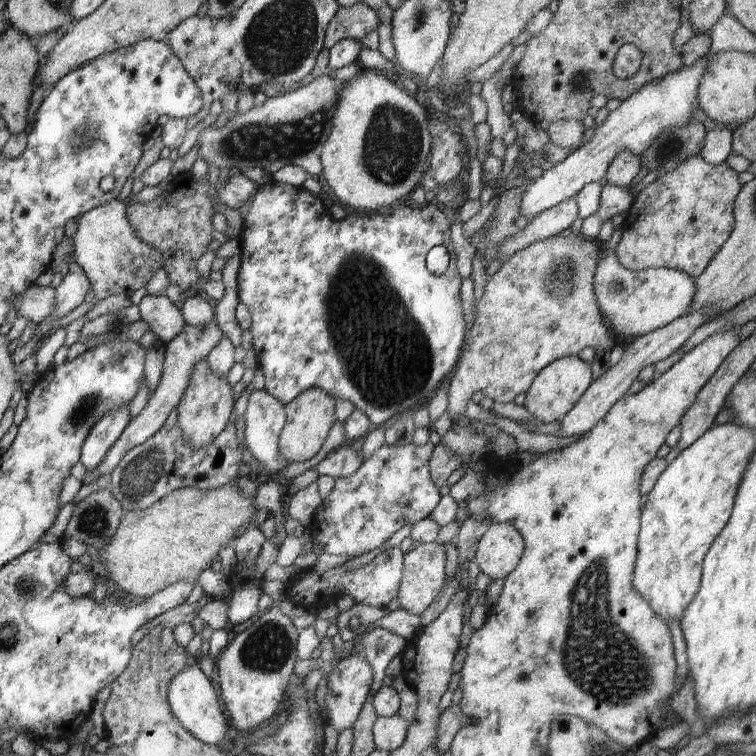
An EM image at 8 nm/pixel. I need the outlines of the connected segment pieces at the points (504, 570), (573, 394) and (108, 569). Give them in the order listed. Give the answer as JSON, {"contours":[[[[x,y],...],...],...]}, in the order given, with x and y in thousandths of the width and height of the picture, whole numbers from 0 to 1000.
{"contours":[[[[649,693],[630,721],[630,746],[651,767],[667,767],[689,742],[693,712],[675,693]]],[[[746,471],[725,481],[706,500],[696,524],[693,524],[693,540],[709,550],[714,560],[742,558],[743,553],[759,540],[770,521],[782,511],[784,499],[780,481],[770,478],[766,471]]],[[[315,635],[274,648],[245,644],[222,653],[196,673],[167,677],[156,696],[155,708],[132,729],[123,751],[132,757],[139,767],[147,765],[160,779],[190,792],[202,790],[239,769],[259,774],[265,759],[278,753],[283,741],[290,737],[291,726],[306,721],[317,709],[313,706],[316,702],[323,704],[336,697],[329,694],[340,677],[335,669],[337,659],[320,655],[313,638]]]]}

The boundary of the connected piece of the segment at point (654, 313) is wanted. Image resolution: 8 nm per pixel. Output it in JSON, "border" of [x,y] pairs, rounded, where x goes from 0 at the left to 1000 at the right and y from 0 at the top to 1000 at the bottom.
{"border":[[[816,302],[807,315],[794,325],[794,344],[784,366],[786,393],[792,413],[807,423],[811,442],[817,442],[819,451],[832,451],[847,446],[874,433],[882,431],[898,419],[909,415],[910,407],[917,402],[922,378],[918,368],[896,356],[882,353],[860,354],[852,358],[833,358],[824,354],[815,343],[812,325],[819,323],[823,302]]]}

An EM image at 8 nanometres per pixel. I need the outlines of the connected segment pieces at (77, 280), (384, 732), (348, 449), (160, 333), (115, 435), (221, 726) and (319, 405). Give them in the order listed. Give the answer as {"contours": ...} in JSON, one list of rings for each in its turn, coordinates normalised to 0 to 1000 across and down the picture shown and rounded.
{"contours":[[[[99,345],[90,349],[90,360],[82,369],[82,374],[74,384],[71,414],[58,426],[77,423],[98,410],[108,402],[120,381],[118,369]]],[[[528,943],[519,948],[500,948],[492,963],[496,989],[508,995],[529,989],[537,979],[540,962]]],[[[462,586],[435,599],[431,606],[417,618],[417,624],[422,630],[438,630],[444,635],[468,627],[474,619],[479,616],[479,612],[479,601],[466,595],[466,590]]],[[[196,389],[188,394],[183,407],[198,438],[204,439],[218,458],[238,442],[246,429],[239,413],[220,392]]],[[[165,534],[164,541],[147,544],[130,556],[107,594],[106,611],[114,619],[114,627],[124,626],[130,620],[172,558],[169,534]]],[[[262,877],[247,880],[239,889],[231,892],[221,911],[221,926],[229,947],[241,958],[241,962],[261,979],[275,985],[296,988],[303,979],[299,974],[302,955],[296,951],[282,905],[271,896]]],[[[410,513],[399,519],[377,537],[378,557],[370,574],[369,598],[384,612],[398,612],[421,601],[438,565],[444,560],[444,529],[423,513]]]]}

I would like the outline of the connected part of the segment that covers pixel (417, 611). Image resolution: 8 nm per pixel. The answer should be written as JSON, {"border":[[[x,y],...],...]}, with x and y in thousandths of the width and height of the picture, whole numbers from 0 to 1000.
{"border":[[[558,718],[534,734],[534,754],[526,782],[530,803],[545,812],[556,815],[577,794],[591,769],[590,730],[587,720]]]}

